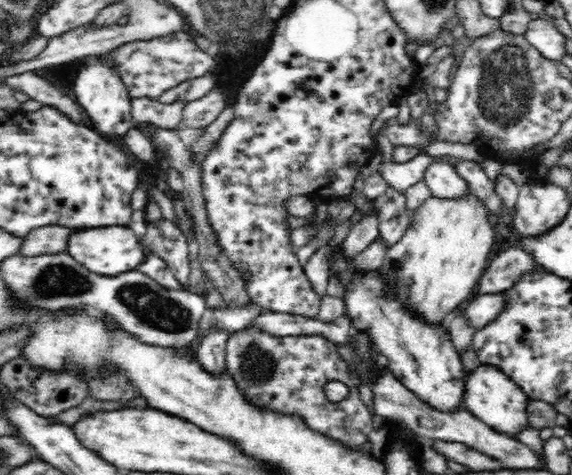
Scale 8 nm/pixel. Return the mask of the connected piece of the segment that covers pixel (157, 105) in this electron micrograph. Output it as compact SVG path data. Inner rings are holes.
M150 97L131 99L131 116L137 124L148 122L160 128L177 130L178 122L183 119L183 109L184 106L180 101L176 101L176 103L160 103L157 99L151 99Z

